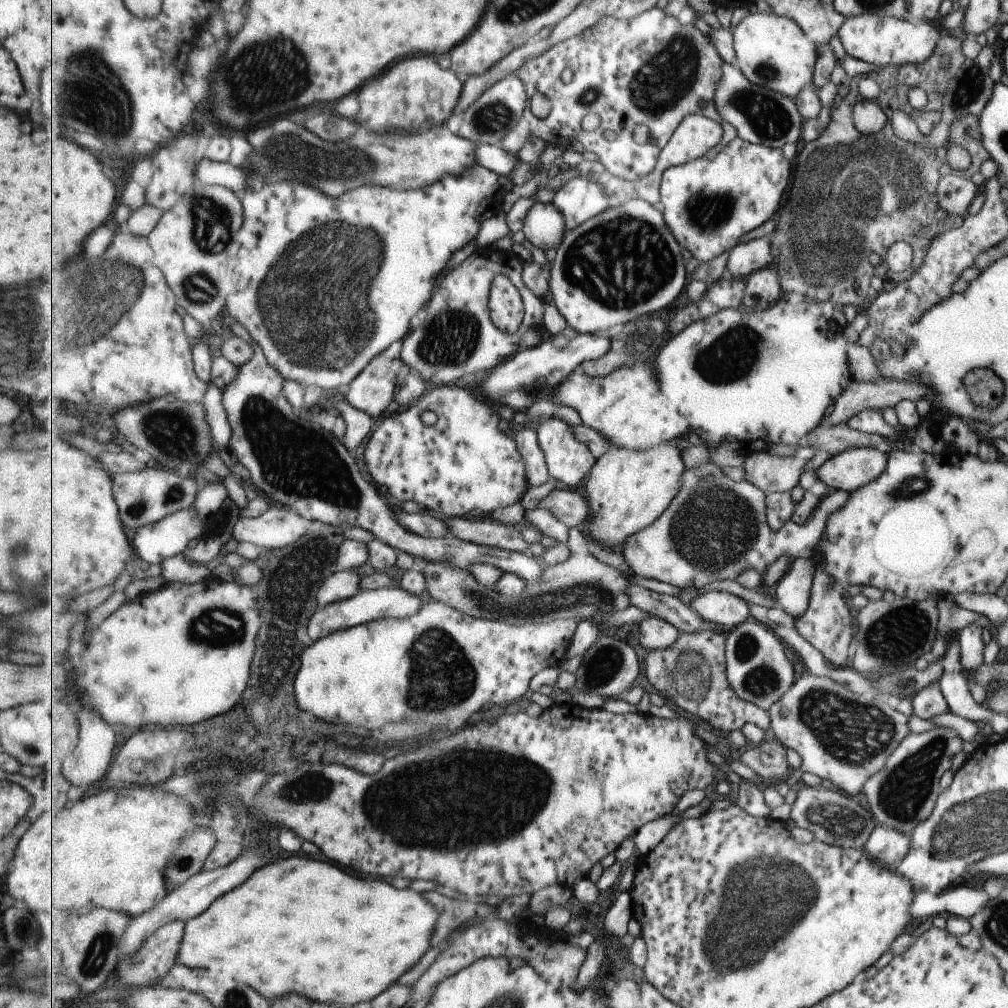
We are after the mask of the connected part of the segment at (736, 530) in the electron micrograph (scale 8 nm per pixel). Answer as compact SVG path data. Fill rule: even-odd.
M709 462L698 468L686 470L684 484L677 501L653 526L642 530L623 547L627 564L636 576L670 583L682 589L701 589L706 584L722 580L738 581L748 570L758 570L766 575L786 554L792 558L814 559L818 540L826 528L832 509L817 507L808 522L798 526L788 521L783 529L774 532L768 524L768 502L766 492L754 482L736 481L724 474L720 464Z

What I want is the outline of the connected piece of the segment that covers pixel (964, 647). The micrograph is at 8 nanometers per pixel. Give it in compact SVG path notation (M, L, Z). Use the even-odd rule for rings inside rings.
M978 624L966 626L959 631L957 638L960 646L961 666L972 674L983 664L985 644L982 641L982 627Z

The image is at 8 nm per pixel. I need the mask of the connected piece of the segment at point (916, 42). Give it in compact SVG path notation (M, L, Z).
M860 14L849 18L837 34L847 56L852 56L877 68L900 67L924 63L934 52L943 32L926 21L911 18L884 17L876 14Z

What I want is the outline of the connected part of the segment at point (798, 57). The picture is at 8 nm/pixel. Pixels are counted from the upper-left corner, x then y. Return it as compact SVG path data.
M750 13L737 26L735 48L739 67L751 82L789 98L799 98L799 95L814 83L816 63L821 57L818 54L818 45L810 42L809 35L796 20L775 13Z

